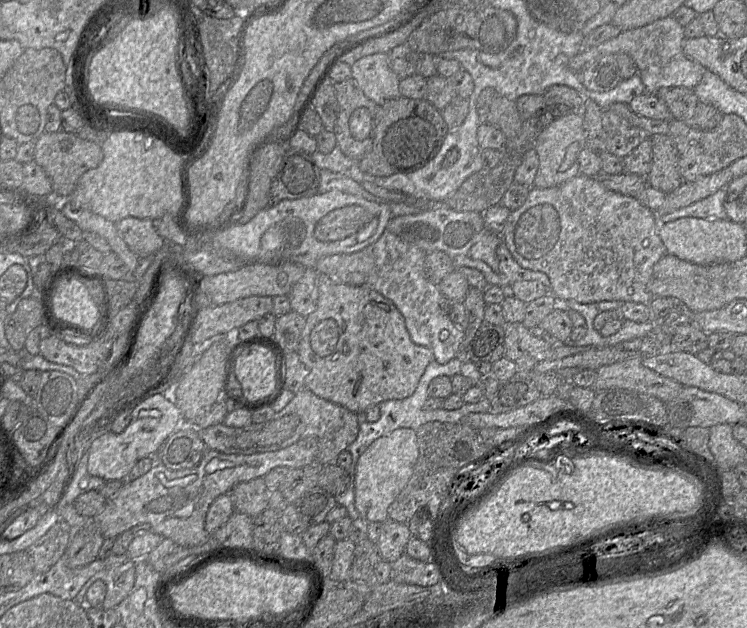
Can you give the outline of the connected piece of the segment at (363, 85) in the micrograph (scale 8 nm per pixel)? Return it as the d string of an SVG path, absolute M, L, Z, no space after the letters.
M375 53L357 60L352 66L352 78L361 91L377 105L401 97L399 76L391 69L388 53Z

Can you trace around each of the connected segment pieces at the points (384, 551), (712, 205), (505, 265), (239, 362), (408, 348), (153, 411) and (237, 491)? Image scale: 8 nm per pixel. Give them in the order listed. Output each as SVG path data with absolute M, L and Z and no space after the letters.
M388 519L383 523L376 542L381 558L388 563L396 561L404 553L410 538L411 533L407 523Z
M723 187L712 195L701 199L691 205L679 208L675 211L658 214L658 222L667 223L682 217L696 217L709 221L728 219L724 203L726 200L727 188Z
M503 242L497 248L497 257L499 259L498 271L495 272L491 267L481 260L472 259L468 255L459 255L453 257L453 262L456 268L469 267L480 271L485 280L490 285L497 285L507 290L518 281L535 280L540 281L551 291L551 282L549 277L540 271L533 271L521 267L517 261L513 258L506 244Z
M254 345L242 350L236 359L235 373L243 395L251 401L272 393L277 379L277 355L273 348Z
M318 274L317 306L315 311L306 317L297 353L308 369L308 375L305 379L305 388L309 389L318 397L343 406L356 414L363 414L368 408L379 406L384 401L402 400L411 396L415 392L427 366L434 360L433 353L430 349L417 345L411 340L402 314L390 300L372 289L342 284L334 281L325 274Z
M157 388L151 391L134 404L132 418L129 425L121 433L107 432L112 424L102 430L88 445L87 470L91 476L99 477L105 481L124 479L136 463L148 456L156 456L168 437L174 433L182 424L182 414L180 409L171 399L170 388Z
M263 478L238 483L229 494L235 510L250 517L268 508L268 488Z

